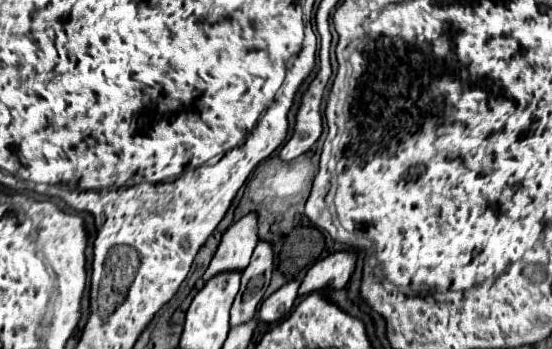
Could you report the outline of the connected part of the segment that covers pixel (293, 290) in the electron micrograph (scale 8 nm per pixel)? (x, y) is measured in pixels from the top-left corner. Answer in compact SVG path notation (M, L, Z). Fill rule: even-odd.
M291 280L287 284L283 284L277 292L273 292L259 308L259 318L263 322L277 322L281 318L285 318L295 300L297 300L297 290L299 290L299 282L297 280Z

